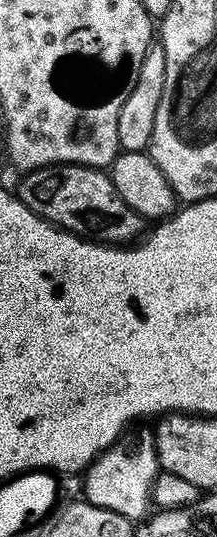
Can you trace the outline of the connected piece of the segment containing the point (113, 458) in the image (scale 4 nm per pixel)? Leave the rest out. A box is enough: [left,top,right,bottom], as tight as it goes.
[84,441,154,520]

